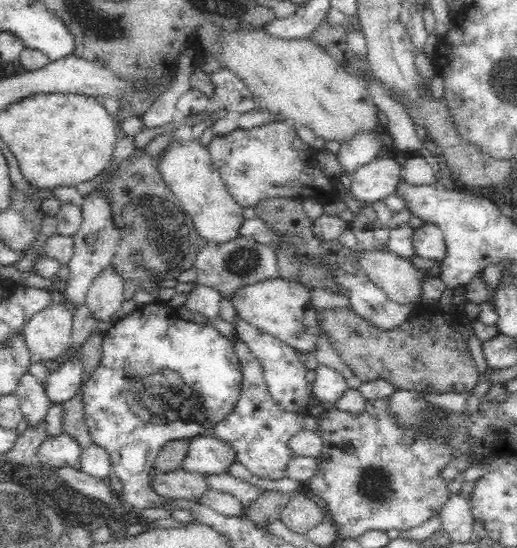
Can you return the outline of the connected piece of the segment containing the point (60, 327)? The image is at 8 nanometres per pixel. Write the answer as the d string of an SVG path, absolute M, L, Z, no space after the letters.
M53 303L23 325L22 336L34 361L52 360L63 354L71 339L72 321L67 305Z

